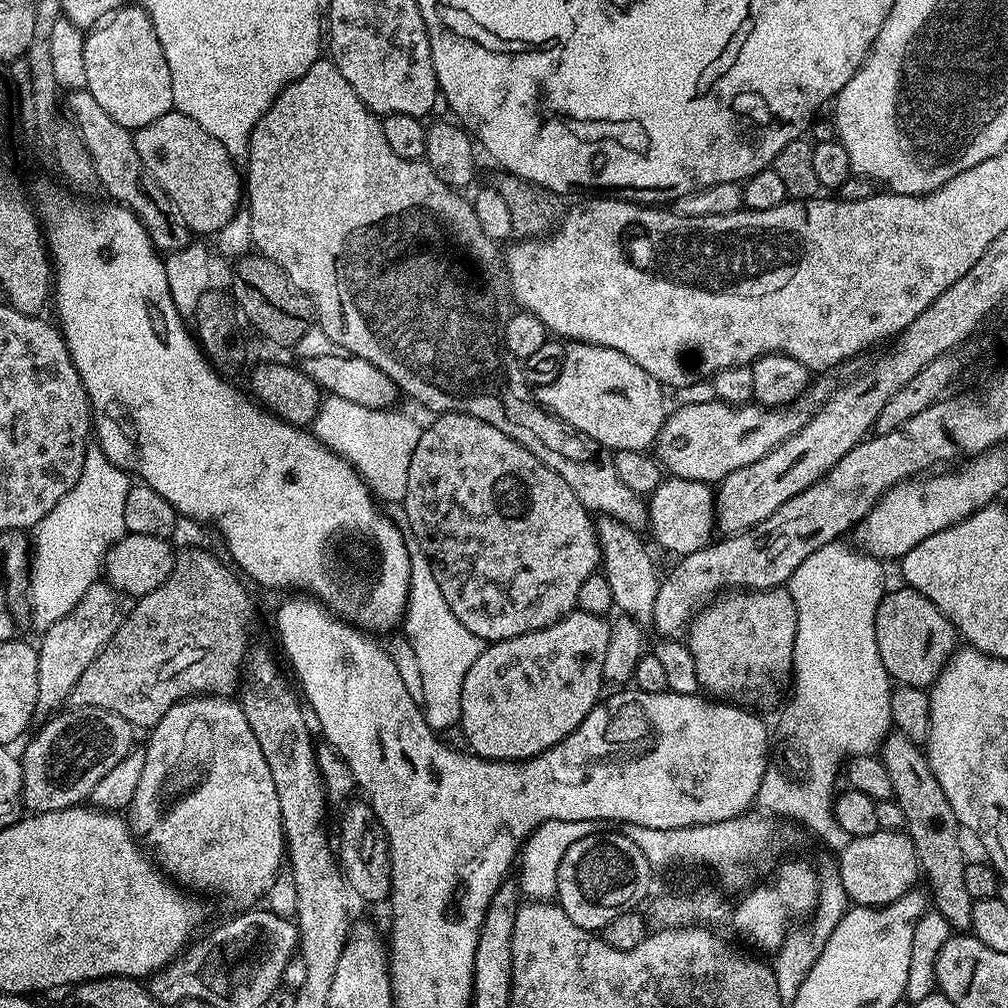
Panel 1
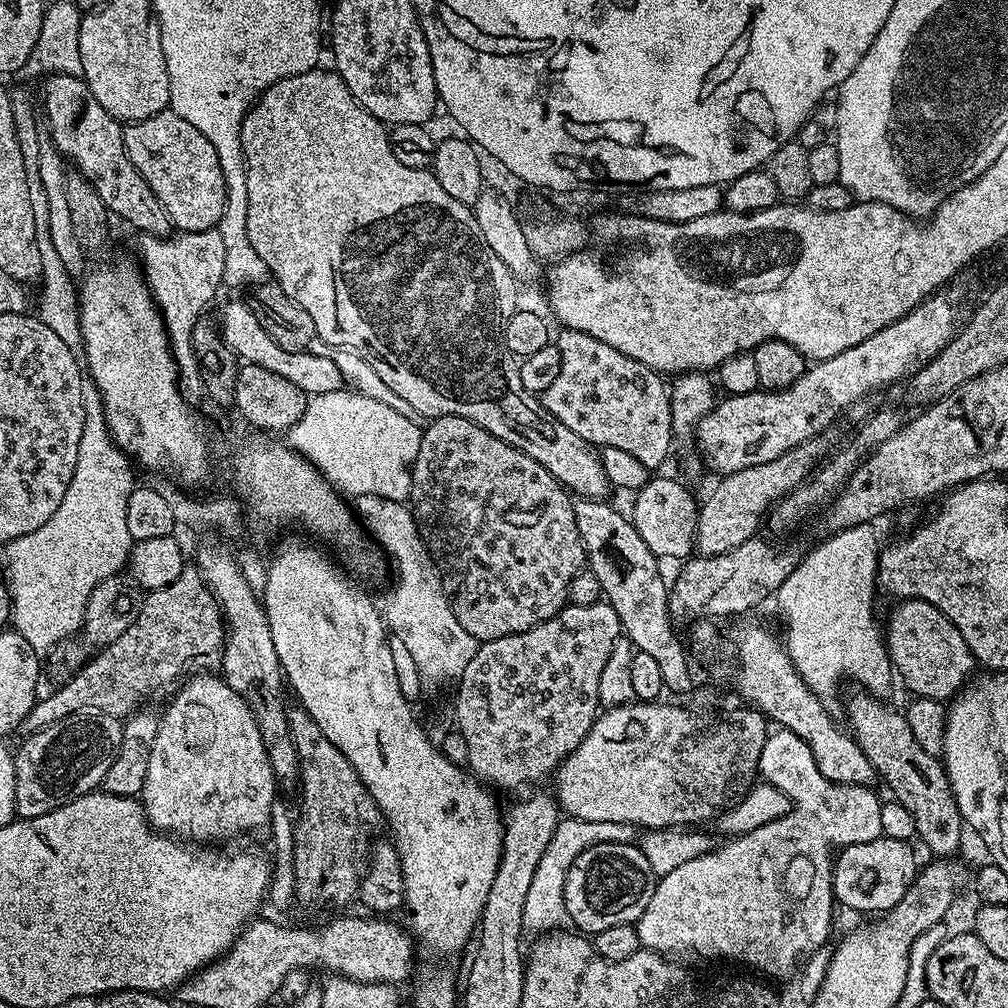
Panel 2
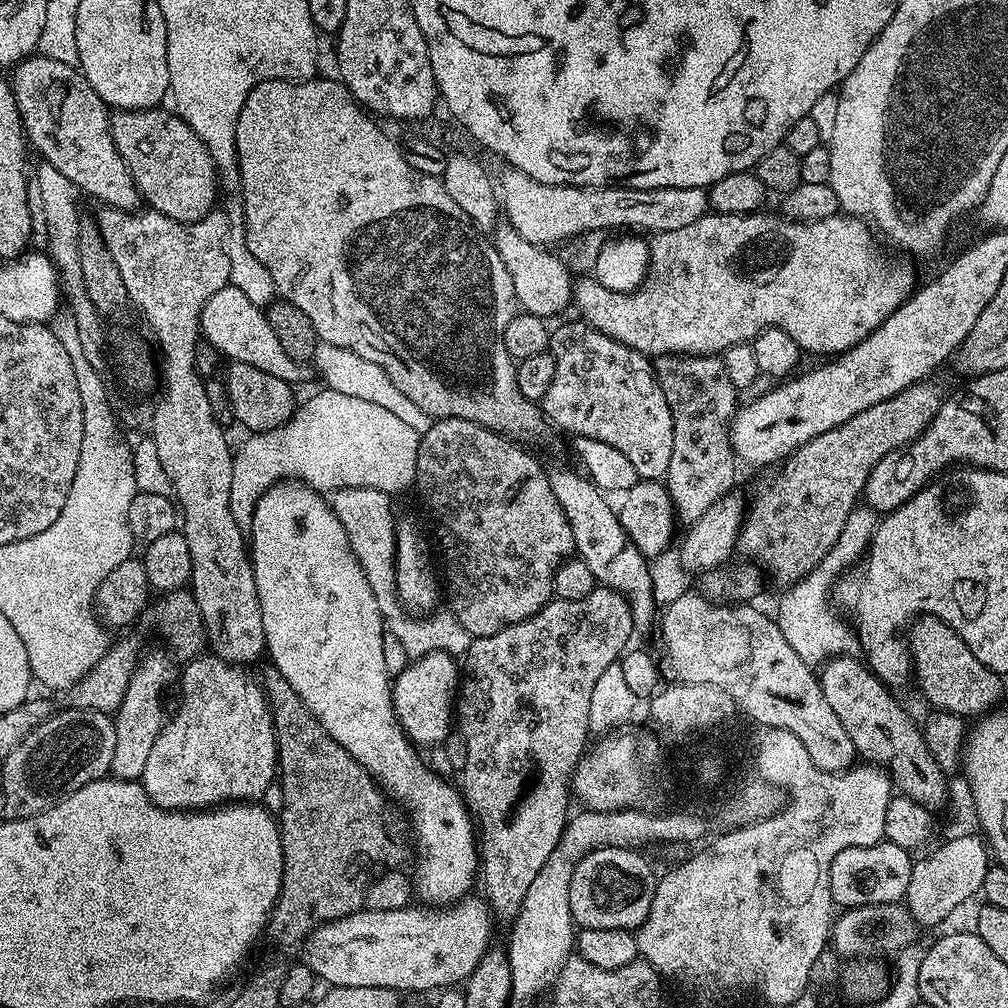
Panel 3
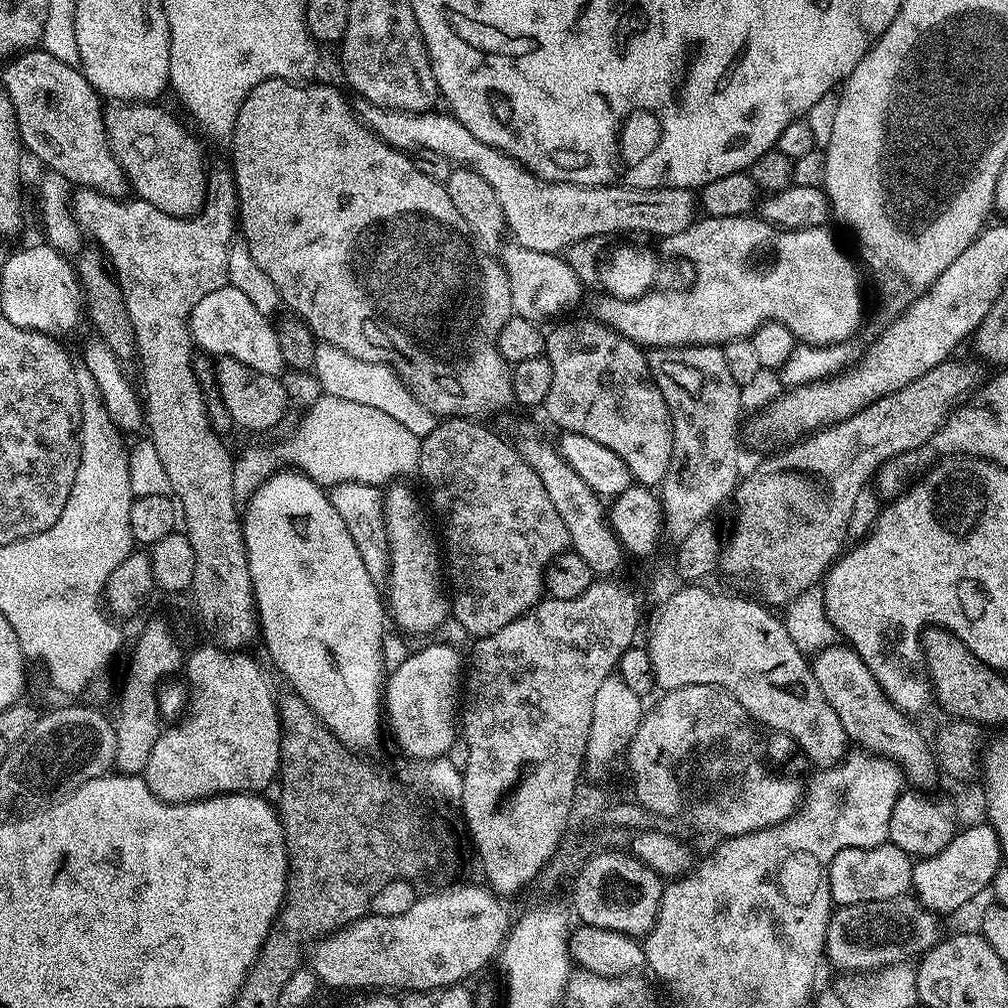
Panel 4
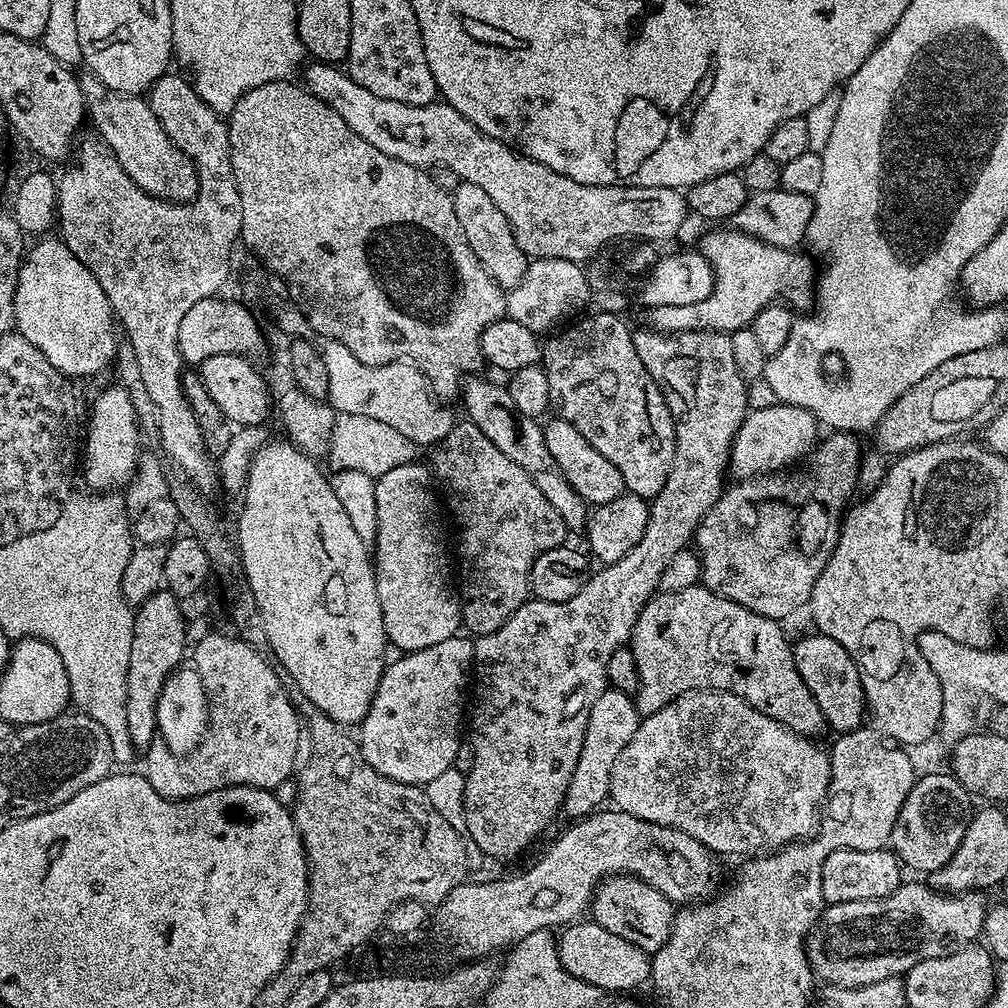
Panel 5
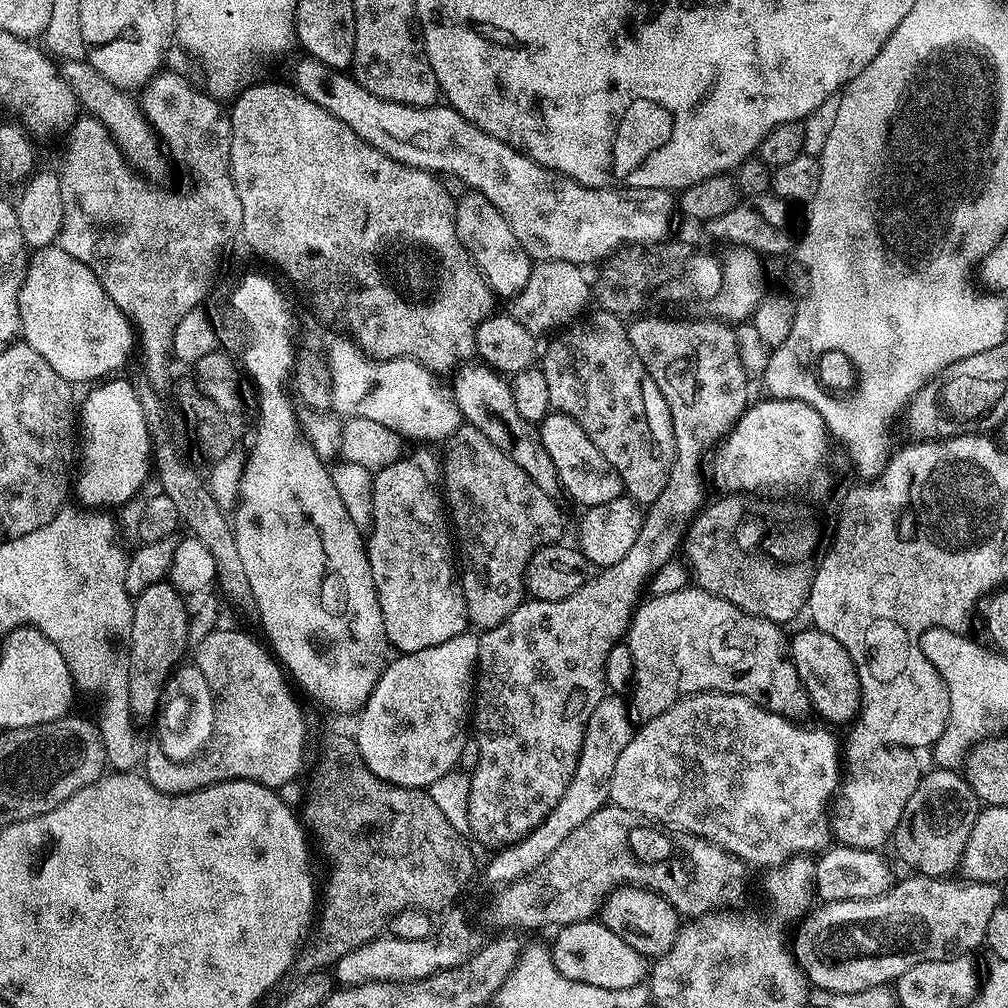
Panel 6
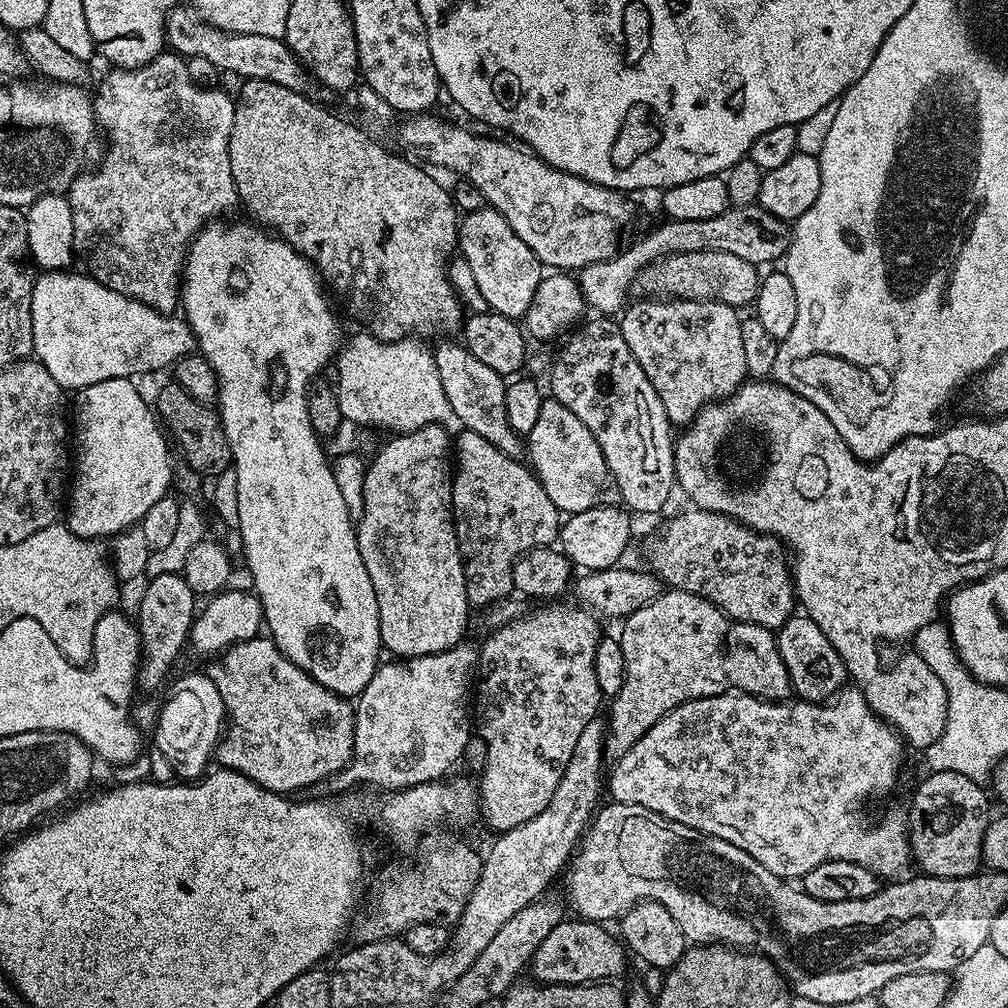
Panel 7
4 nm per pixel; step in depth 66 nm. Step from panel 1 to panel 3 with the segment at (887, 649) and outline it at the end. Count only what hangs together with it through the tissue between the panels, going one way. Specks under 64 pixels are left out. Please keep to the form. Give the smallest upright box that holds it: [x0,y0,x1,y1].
[907,615,1004,718]

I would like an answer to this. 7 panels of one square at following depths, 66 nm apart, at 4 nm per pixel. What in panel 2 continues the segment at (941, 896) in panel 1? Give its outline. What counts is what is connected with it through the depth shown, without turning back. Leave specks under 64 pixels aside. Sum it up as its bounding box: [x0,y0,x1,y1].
[848,691,966,858]

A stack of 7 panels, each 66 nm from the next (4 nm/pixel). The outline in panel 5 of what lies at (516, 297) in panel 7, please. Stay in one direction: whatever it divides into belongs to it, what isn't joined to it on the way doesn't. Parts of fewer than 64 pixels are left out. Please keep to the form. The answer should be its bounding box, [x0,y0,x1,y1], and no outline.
[451,183,530,290]

